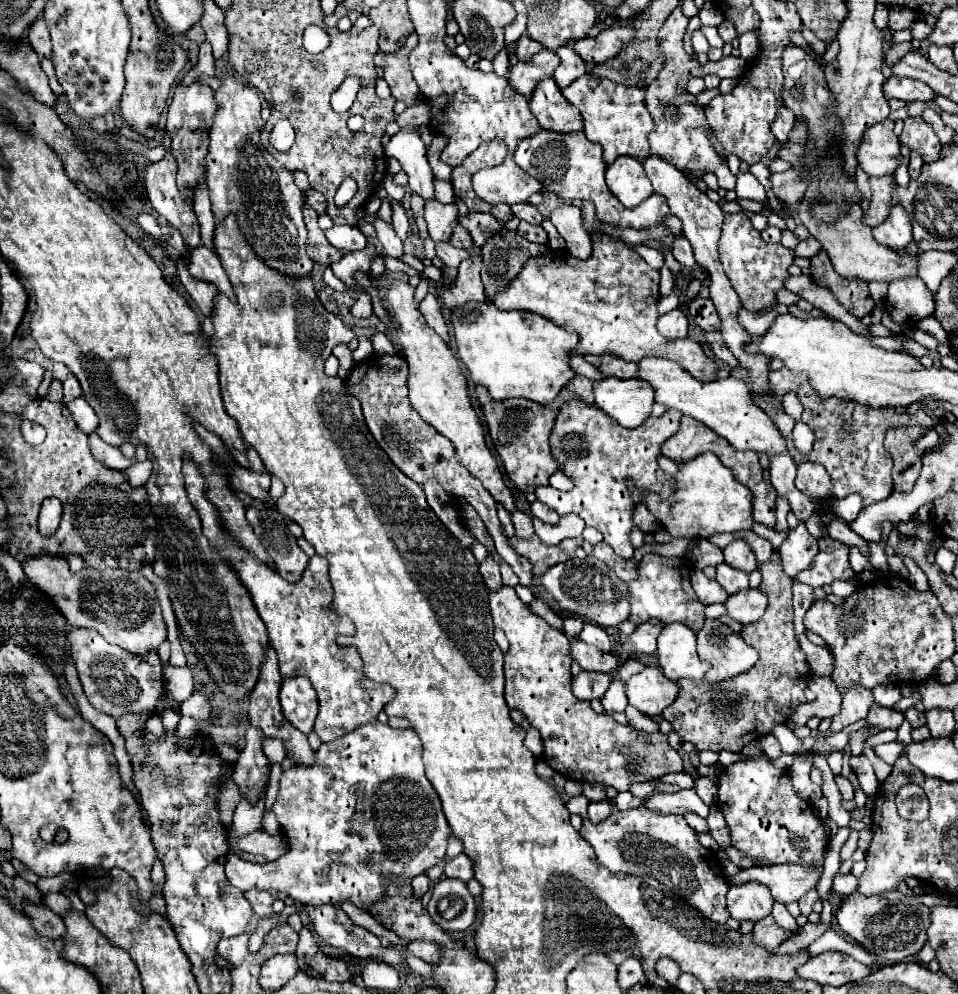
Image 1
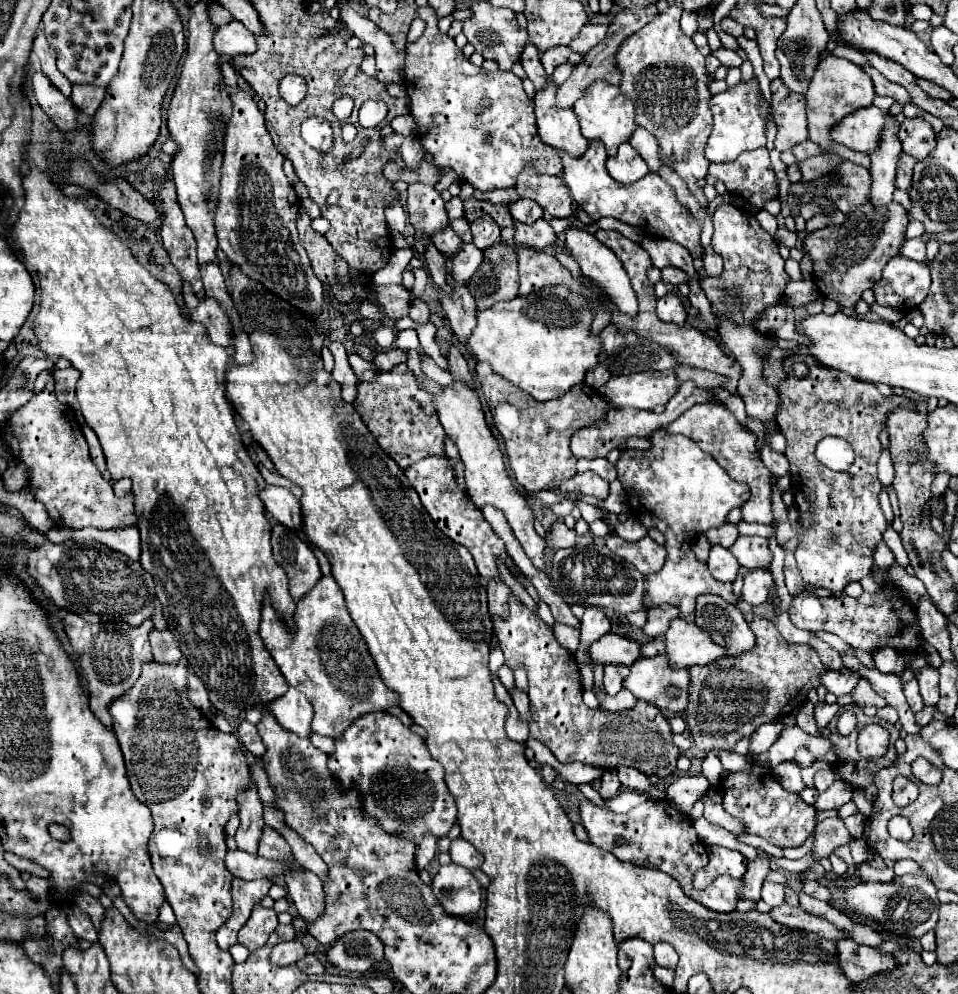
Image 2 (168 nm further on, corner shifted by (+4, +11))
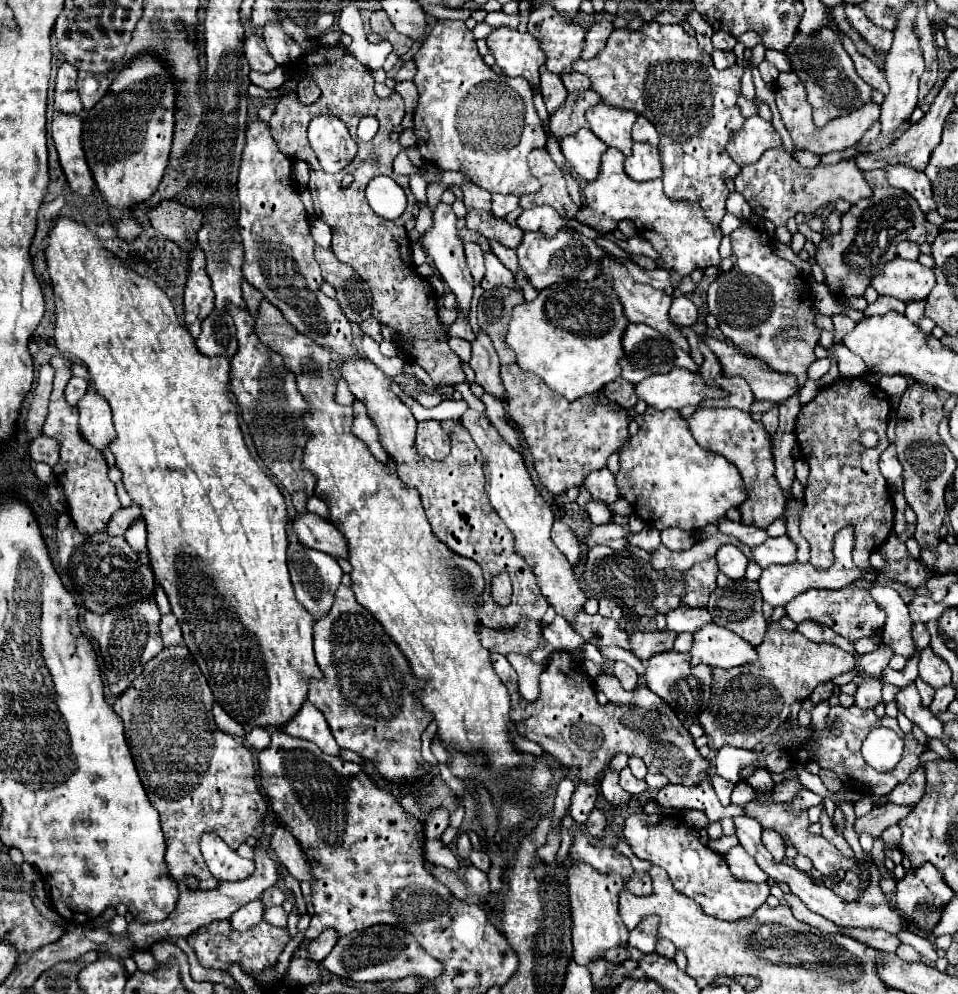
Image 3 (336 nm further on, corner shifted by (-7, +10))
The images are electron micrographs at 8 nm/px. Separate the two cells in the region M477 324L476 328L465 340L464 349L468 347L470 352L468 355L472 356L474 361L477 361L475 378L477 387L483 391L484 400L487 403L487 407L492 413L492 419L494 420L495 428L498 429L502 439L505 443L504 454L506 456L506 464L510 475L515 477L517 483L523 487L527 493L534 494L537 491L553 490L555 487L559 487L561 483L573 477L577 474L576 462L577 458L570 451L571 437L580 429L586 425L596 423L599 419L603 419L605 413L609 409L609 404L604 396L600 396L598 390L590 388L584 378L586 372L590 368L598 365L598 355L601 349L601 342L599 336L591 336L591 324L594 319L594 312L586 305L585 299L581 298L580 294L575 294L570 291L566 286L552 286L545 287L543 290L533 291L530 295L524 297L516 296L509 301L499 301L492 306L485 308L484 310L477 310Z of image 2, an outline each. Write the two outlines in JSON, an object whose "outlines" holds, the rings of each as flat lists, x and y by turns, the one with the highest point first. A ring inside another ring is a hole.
{"outlines":[[[566,286,545,287,524,297,516,296,509,301,499,301,484,310,477,310,476,317,476,328,463,346,464,349,470,349,468,355,477,363,489,363,500,378,519,387,536,401,550,401,564,395,573,384,584,382,586,372,599,364,600,337,591,336,590,331,594,312,580,294,573,293]],[[477,363,475,368,477,387,483,391,495,428,504,440,506,464,517,483,533,495,537,491,553,490,577,474,577,458,570,451,571,437,581,427,603,419,609,409,606,398,586,382,581,382,573,384,557,399,536,401,519,387,500,378,489,363]]]}

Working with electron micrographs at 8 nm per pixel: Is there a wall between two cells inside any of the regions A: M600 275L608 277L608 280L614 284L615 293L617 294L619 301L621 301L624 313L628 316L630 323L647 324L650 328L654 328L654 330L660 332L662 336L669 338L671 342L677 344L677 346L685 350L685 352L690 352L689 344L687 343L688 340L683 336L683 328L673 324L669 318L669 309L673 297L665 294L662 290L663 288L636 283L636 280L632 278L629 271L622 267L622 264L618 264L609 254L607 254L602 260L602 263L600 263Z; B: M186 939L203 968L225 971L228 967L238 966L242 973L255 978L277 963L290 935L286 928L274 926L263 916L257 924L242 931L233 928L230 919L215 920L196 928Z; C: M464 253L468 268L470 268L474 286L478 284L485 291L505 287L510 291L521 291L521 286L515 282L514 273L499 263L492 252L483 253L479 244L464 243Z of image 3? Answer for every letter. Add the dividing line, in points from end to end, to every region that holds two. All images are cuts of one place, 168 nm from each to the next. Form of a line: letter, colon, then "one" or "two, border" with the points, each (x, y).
A: one
B: one
C: two, border (484, 253), (483, 263), (485, 271), (481, 284)

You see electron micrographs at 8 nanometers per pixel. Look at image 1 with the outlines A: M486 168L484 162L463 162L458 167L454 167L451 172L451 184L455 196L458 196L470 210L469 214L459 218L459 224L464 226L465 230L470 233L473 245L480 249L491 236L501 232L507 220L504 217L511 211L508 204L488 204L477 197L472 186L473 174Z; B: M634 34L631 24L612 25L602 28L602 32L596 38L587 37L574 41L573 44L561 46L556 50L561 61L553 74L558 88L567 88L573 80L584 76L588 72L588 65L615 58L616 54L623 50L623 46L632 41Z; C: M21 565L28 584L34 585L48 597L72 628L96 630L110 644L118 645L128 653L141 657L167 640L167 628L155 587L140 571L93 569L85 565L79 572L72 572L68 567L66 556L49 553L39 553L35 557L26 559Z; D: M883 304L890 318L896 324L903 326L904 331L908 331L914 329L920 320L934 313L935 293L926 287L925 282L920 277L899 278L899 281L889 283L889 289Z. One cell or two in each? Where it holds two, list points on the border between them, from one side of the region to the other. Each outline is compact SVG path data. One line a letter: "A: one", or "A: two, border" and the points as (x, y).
A: two, border (470, 212), (491, 213), (502, 223)
B: two, border (572, 44), (573, 50), (588, 64)
C: one
D: one

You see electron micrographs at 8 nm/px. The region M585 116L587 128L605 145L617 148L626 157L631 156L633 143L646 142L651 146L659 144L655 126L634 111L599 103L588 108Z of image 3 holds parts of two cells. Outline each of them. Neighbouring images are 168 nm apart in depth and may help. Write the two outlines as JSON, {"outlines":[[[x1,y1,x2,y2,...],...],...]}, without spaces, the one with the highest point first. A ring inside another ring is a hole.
{"outlines":[[[599,103,588,108,585,116,587,128,605,145,617,148,626,157,631,156,634,143,631,131,638,118,636,112]],[[638,115,638,118,635,119,631,136,634,143,646,142,646,144,651,144,651,146,657,146,659,144,657,129,649,123,647,118,641,115]]]}

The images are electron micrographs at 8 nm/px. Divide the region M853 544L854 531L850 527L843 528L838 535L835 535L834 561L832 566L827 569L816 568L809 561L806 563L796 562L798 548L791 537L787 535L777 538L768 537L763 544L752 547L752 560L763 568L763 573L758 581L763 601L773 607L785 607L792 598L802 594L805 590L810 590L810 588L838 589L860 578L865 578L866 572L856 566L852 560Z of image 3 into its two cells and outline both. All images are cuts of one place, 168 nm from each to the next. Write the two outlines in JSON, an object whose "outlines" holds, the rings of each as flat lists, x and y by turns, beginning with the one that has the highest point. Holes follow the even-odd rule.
{"outlines":[[[846,527,838,535,835,535,833,547,834,561,830,568,816,568,809,561,806,563,795,561,791,564,771,565,764,568,758,581,763,601,773,607,785,607,792,598,795,598,798,594,802,594,805,590,810,590,810,588,838,589,860,578,865,578,866,572,856,566,852,560,853,544,854,531,850,527]],[[768,537,763,544,752,547,752,560,761,568,771,565,791,564,797,561,797,546,791,537]]]}

